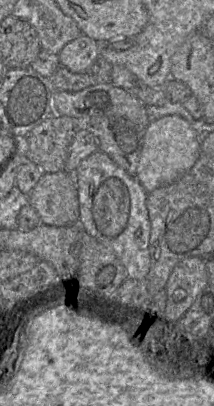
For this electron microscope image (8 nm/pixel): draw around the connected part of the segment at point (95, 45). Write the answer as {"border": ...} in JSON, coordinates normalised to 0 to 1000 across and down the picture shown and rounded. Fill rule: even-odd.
{"border":[[[379,84],[271,131],[276,155],[341,180],[416,180],[463,128],[467,106]]]}

